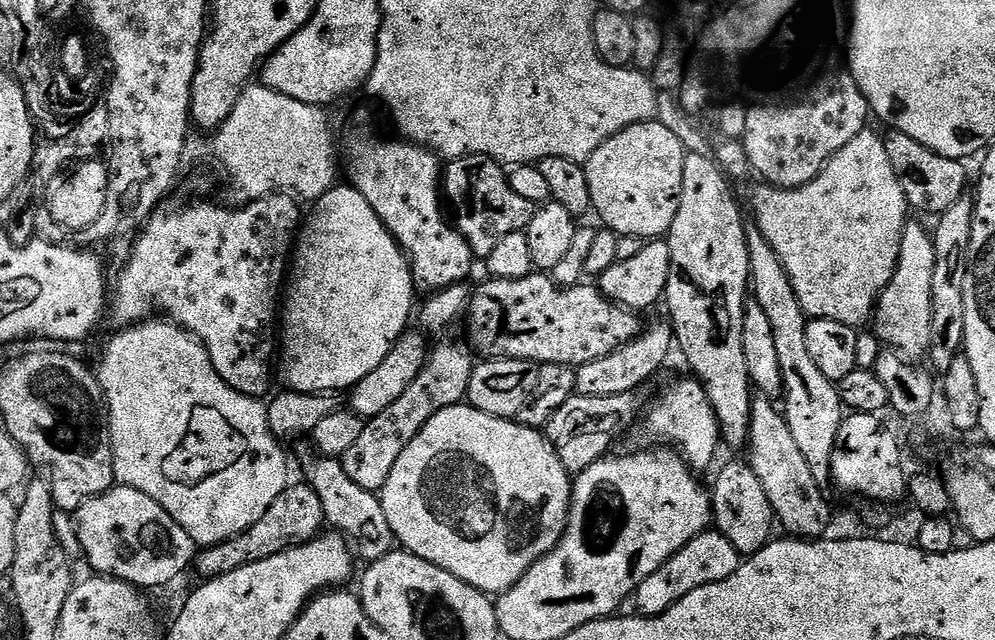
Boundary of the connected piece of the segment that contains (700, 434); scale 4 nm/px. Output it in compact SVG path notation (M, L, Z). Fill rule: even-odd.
M695 378L687 379L678 381L677 384L666 389L657 400L655 397L651 401L646 412L648 432L656 439L653 441L671 446L679 452L687 460L689 468L701 470L700 468L711 466L716 451L722 448L720 423L714 414L714 406L700 381Z

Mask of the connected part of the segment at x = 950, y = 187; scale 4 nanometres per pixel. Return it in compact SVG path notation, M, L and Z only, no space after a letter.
M892 130L883 137L886 155L890 157L890 166L894 166L894 174L898 174L898 186L902 186L902 194L906 194L909 209L929 212L932 218L950 210L954 202L965 199L964 187L968 184L968 172L965 161L954 158L942 158L934 150L922 146L922 142L914 142L914 138Z

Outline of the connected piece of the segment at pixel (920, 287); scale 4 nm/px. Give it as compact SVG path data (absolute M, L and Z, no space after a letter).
M910 222L902 234L902 250L894 278L880 296L874 313L874 332L889 349L899 350L905 357L920 358L930 346L932 333L932 291L930 282L934 282L934 246L933 233L922 225Z

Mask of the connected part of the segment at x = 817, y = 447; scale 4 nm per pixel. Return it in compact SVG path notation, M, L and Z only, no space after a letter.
M746 227L746 246L752 271L750 292L758 306L762 306L762 311L766 313L770 326L774 329L778 362L782 365L782 411L790 426L790 434L794 434L794 443L806 457L810 474L814 474L814 478L824 486L829 483L832 474L834 442L838 438L838 430L846 415L846 409L840 400L840 390L810 359L810 354L806 350L808 320L798 302L798 294L794 294L794 286L790 286L790 274L786 274L778 254L774 254L774 248L770 246L770 242L766 242L760 228Z

